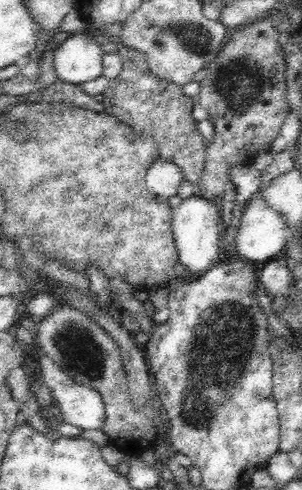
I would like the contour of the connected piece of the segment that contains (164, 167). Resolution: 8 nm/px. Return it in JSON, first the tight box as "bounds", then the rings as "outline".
{"bounds":[145,158,182,201],"outline":[[[160,158],[148,168],[145,175],[147,188],[158,197],[164,198],[164,201],[177,194],[182,180],[180,168],[171,161]]]}

